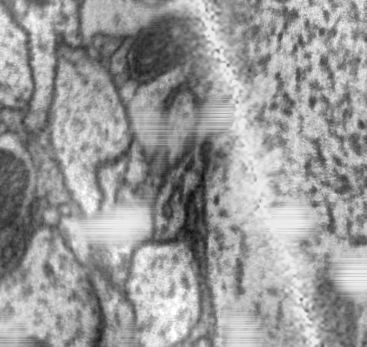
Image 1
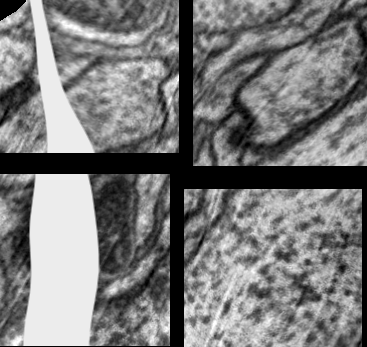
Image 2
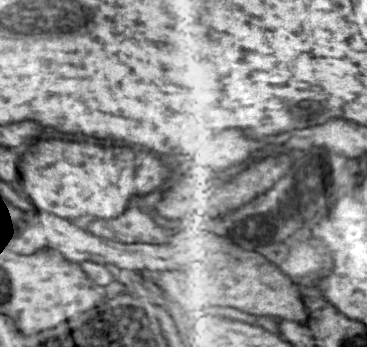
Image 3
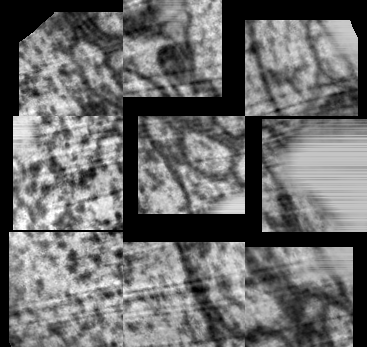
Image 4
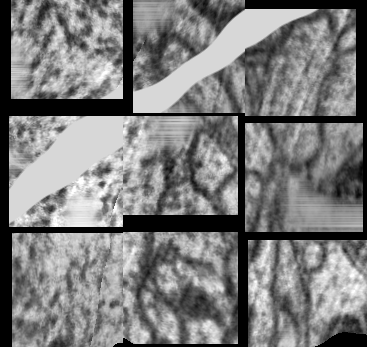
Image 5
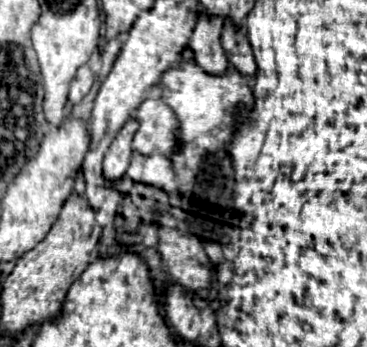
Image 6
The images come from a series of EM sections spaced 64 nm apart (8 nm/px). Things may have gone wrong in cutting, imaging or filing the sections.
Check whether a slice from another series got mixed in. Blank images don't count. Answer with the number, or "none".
none

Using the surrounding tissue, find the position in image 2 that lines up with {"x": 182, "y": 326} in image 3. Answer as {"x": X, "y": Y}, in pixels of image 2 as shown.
{"x": 93, "y": 46}

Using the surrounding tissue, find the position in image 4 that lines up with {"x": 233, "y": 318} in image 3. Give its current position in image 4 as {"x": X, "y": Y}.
{"x": 263, "y": 61}

